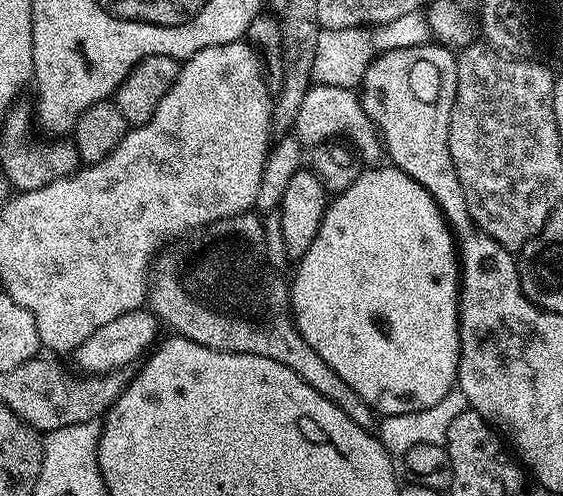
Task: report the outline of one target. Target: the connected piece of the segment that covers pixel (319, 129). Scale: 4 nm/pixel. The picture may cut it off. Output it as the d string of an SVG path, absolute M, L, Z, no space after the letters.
M312 85L311 89L305 92L305 100L301 100L301 108L297 111L293 134L307 148L320 146L322 142L330 142L335 139L346 140L358 151L362 161L367 164L378 163L385 154L379 129L369 120L360 95L355 90Z

